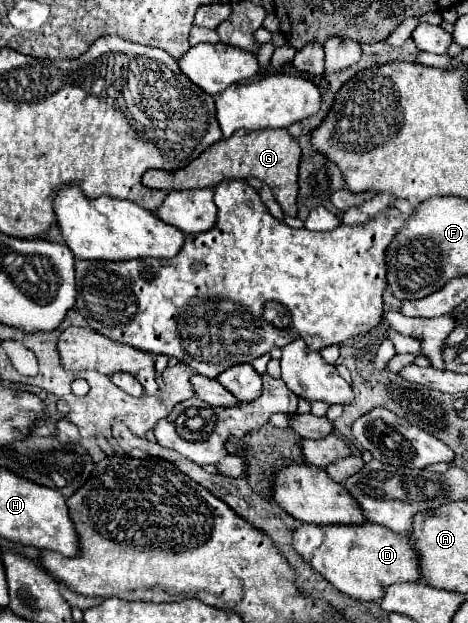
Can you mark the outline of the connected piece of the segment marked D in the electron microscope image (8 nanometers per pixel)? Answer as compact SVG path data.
M298 524L292 532L292 548L304 558L306 564L316 568L320 576L326 576L334 588L356 600L378 602L384 596L384 588L394 582L420 580L418 558L414 548L406 540L408 536L394 534L378 524Z

